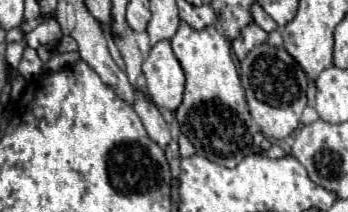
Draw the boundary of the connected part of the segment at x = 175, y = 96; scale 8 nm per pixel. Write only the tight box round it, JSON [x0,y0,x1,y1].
[143,40,185,112]

